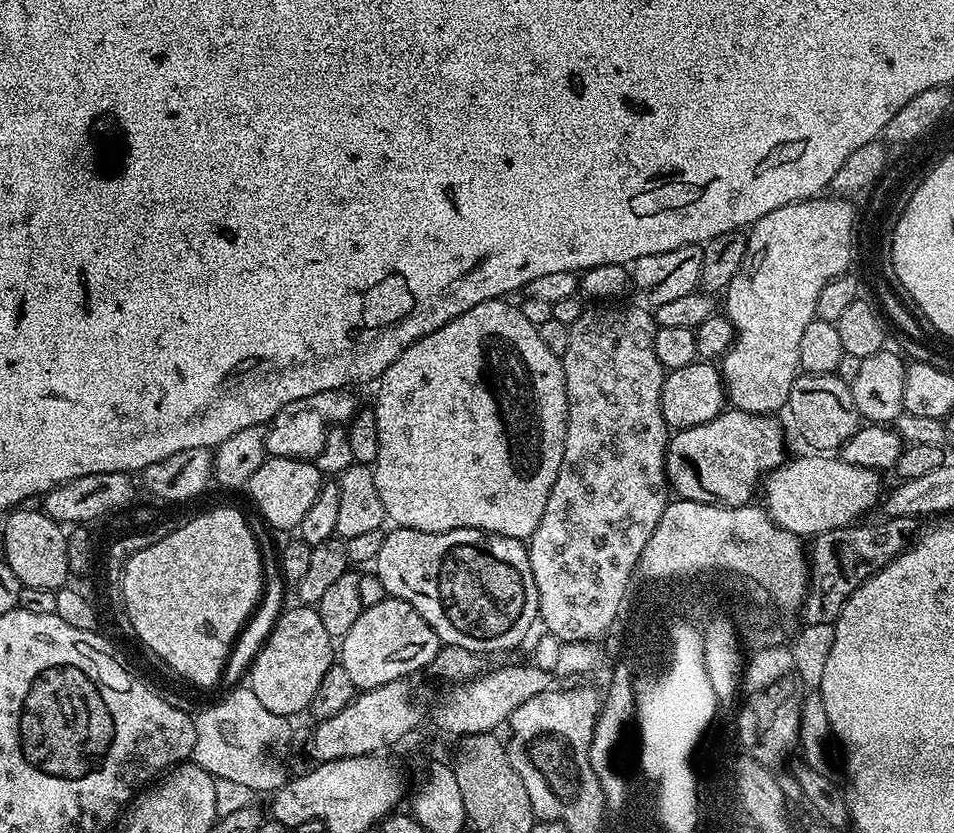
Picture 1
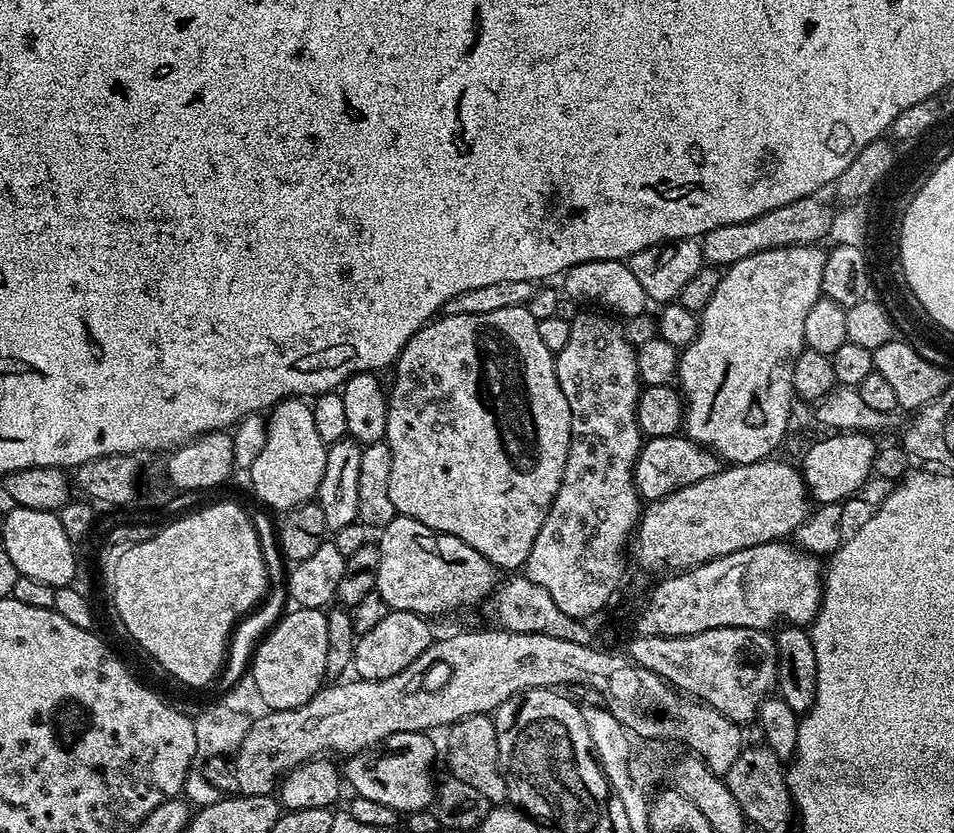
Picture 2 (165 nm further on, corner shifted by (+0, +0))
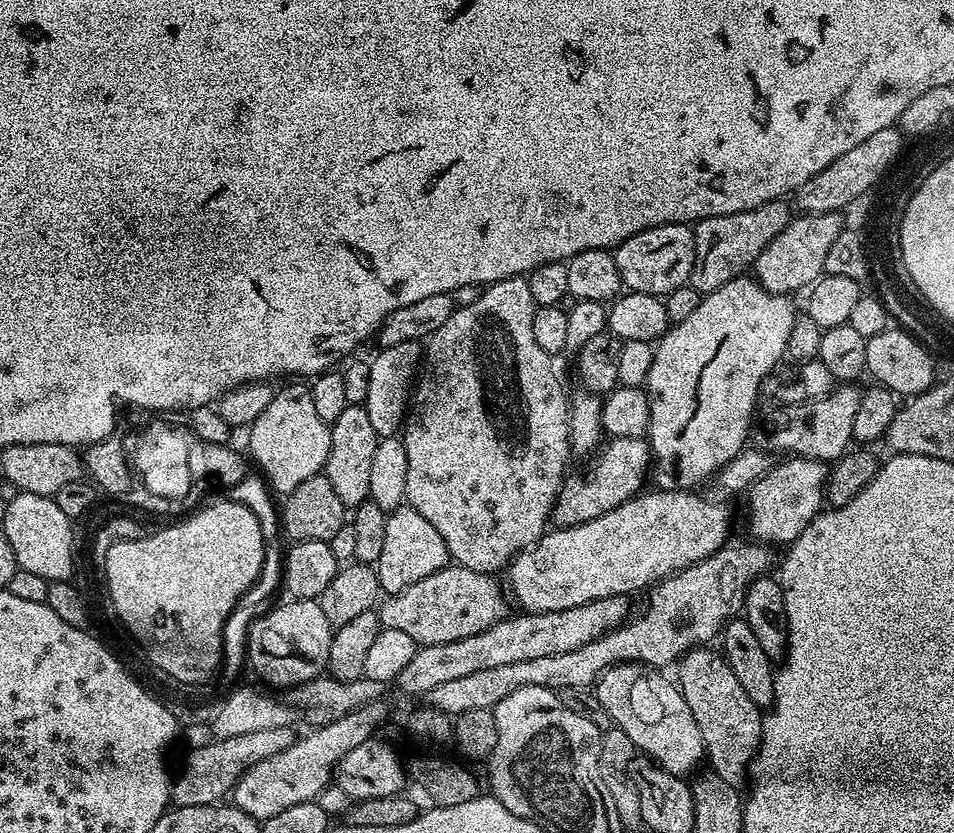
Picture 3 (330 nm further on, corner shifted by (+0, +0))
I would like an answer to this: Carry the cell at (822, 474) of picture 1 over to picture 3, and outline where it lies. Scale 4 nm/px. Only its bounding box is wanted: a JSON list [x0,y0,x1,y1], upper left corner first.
[506,488,732,612]

